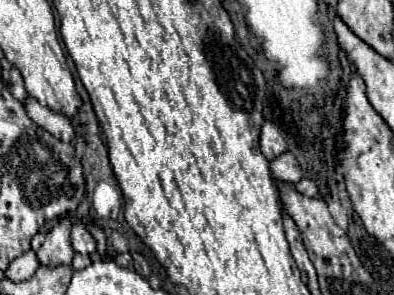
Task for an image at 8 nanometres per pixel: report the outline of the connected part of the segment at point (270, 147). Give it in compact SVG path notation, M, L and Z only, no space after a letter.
M264 123L262 125L262 133L260 133L260 149L264 153L264 157L268 161L272 161L274 157L278 157L280 153L286 151L286 141L282 139L280 131L276 129L276 125L272 123Z

